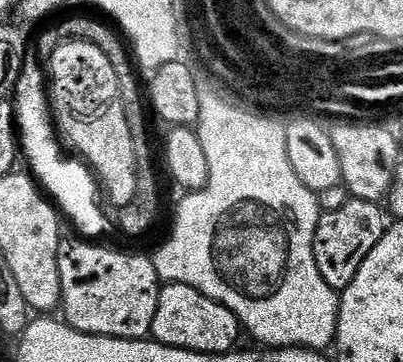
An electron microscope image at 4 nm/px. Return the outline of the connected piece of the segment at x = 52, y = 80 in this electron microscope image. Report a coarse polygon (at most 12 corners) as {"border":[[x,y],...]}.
{"border":[[88,41],[49,59],[54,123],[116,209],[137,158],[113,62]]}

